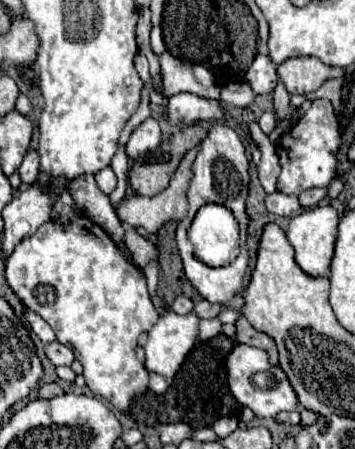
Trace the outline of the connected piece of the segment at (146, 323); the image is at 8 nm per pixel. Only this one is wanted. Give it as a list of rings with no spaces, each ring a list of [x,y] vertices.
[[[79,215],[67,225],[47,221],[33,235],[23,237],[23,241],[19,241],[19,245],[7,257],[5,281],[27,309],[39,313],[53,327],[57,341],[73,349],[75,359],[85,367],[83,375],[87,387],[95,395],[101,395],[117,409],[127,411],[131,399],[137,393],[147,391],[149,375],[143,363],[139,363],[135,349],[139,335],[155,325],[159,313],[151,303],[143,271],[123,257],[121,249],[105,229],[95,225],[85,215]]]

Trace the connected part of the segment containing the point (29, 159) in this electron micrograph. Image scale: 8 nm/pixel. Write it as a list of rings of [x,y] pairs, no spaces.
[[[29,151],[19,167],[19,175],[23,183],[33,183],[37,179],[39,173],[39,153],[37,151]]]

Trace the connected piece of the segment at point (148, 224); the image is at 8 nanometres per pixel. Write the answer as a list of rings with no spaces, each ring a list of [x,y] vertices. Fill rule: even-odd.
[[[197,147],[189,149],[187,155],[183,157],[181,165],[177,167],[171,183],[167,189],[163,189],[155,197],[141,197],[141,195],[129,195],[121,201],[121,205],[115,209],[117,217],[121,221],[127,221],[133,227],[145,227],[149,233],[157,233],[167,221],[181,221],[187,215],[187,185],[191,181],[191,165],[195,161],[195,153],[199,153]]]

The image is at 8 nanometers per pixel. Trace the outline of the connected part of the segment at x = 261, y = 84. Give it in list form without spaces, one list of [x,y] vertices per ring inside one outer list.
[[[257,55],[251,67],[245,71],[245,81],[253,87],[257,95],[271,93],[279,81],[277,65],[273,65],[269,55]]]

